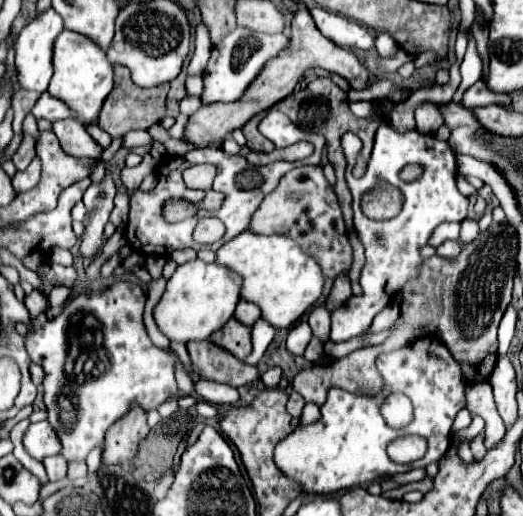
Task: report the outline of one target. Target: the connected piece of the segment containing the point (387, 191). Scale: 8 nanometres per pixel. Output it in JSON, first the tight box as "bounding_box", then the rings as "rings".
{"bounding_box":[361,181,403,221],"rings":[[[379,181],[375,189],[365,193],[365,201],[361,201],[363,213],[375,221],[395,217],[401,211],[401,205],[403,205],[401,191],[385,181]]]}

